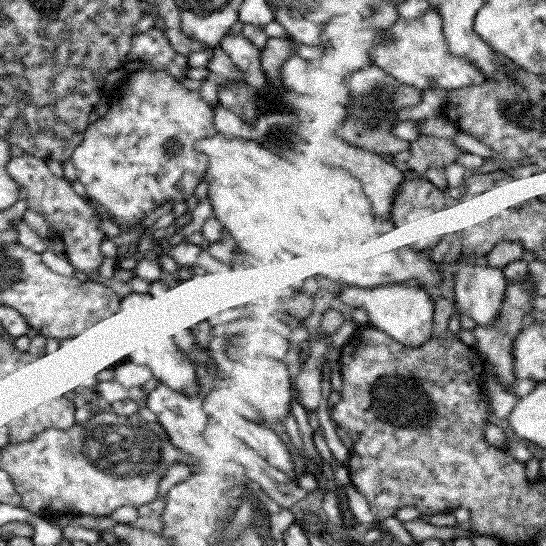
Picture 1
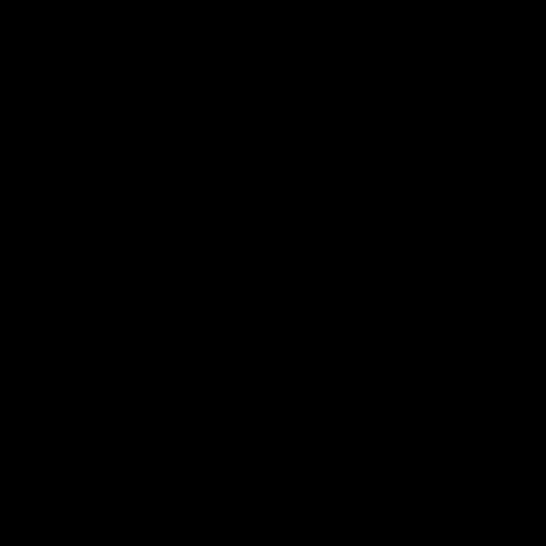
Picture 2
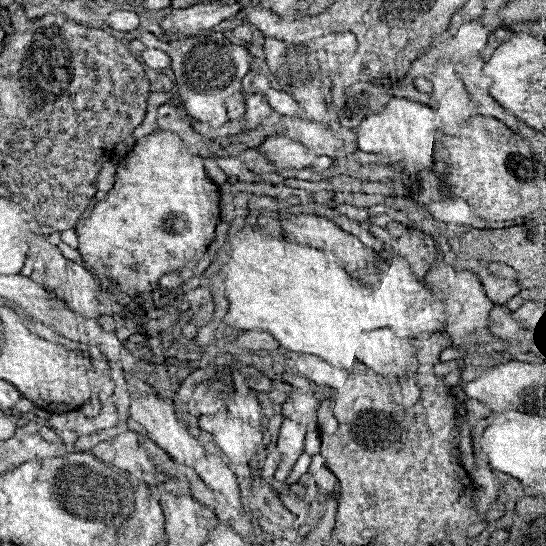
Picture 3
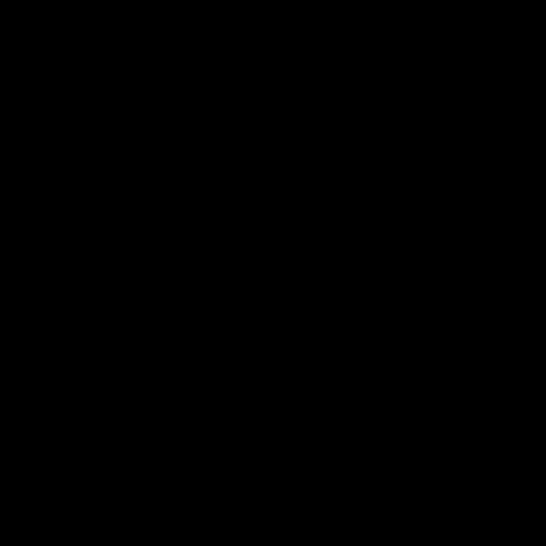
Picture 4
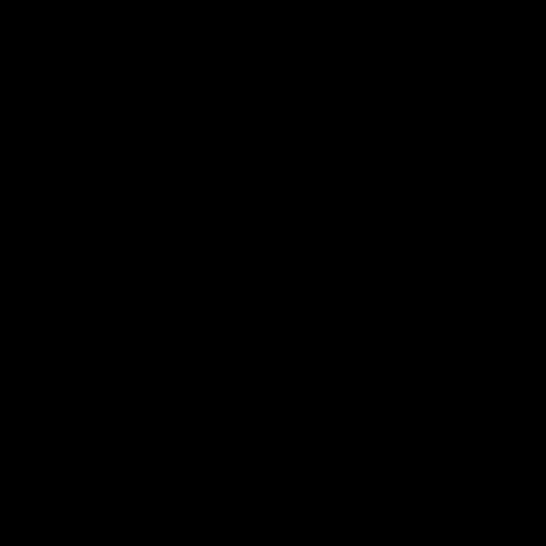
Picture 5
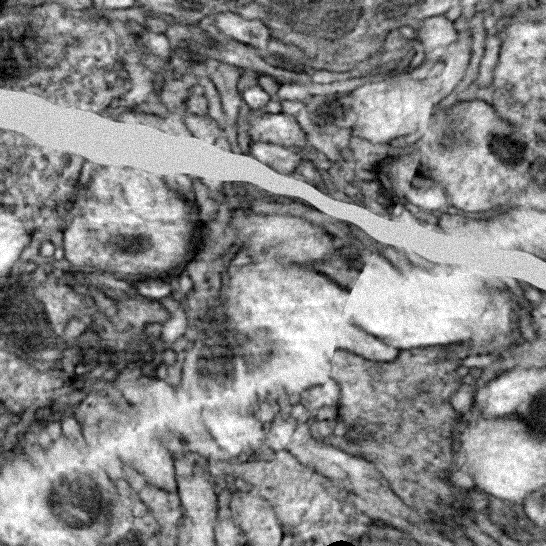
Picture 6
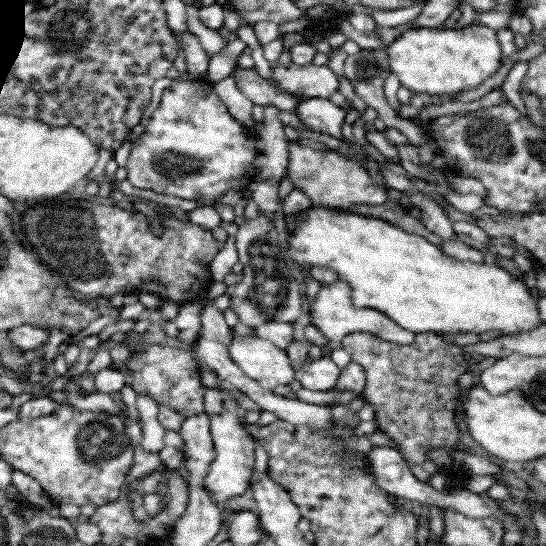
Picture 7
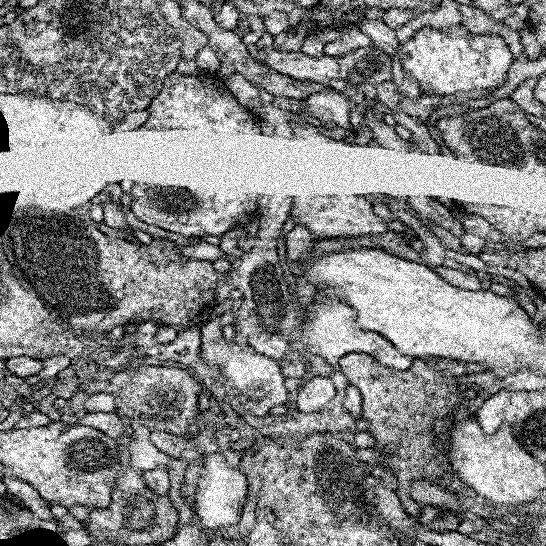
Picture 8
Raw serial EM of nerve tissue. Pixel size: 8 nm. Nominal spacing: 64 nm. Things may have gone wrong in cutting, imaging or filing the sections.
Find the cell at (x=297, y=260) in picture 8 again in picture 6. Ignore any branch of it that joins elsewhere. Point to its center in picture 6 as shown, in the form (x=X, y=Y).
(x=242, y=259)

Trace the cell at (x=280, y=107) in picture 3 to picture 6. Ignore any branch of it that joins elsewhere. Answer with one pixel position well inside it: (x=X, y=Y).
(x=320, y=142)

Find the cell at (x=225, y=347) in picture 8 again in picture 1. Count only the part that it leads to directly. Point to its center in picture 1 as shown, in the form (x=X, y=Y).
(x=267, y=384)

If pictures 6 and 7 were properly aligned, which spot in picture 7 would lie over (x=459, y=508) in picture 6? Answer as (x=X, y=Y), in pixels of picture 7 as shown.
(x=473, y=476)

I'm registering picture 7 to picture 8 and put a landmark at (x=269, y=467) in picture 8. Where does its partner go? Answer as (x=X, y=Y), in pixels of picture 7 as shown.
(x=276, y=440)

